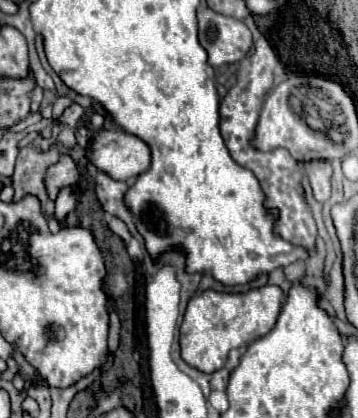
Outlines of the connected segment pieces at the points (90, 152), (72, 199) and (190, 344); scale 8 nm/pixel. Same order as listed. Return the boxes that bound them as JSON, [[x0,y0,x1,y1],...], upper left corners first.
[[85,128,149,182],[55,186,77,222],[181,284,283,374]]

